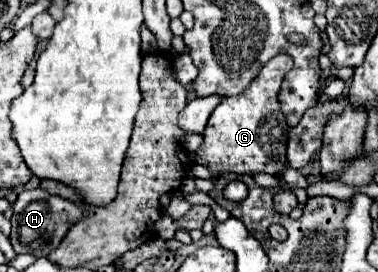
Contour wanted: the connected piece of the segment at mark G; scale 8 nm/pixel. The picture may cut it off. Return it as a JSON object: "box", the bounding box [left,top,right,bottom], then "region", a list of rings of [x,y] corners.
{"box":[196,54,292,176],"region":[[[288,54],[274,56],[256,76],[252,86],[238,96],[222,98],[220,106],[212,112],[206,130],[204,142],[196,150],[196,164],[206,166],[214,176],[228,172],[234,174],[280,174],[286,166],[286,142],[288,130],[286,118],[278,104],[278,90],[292,66]]]}

